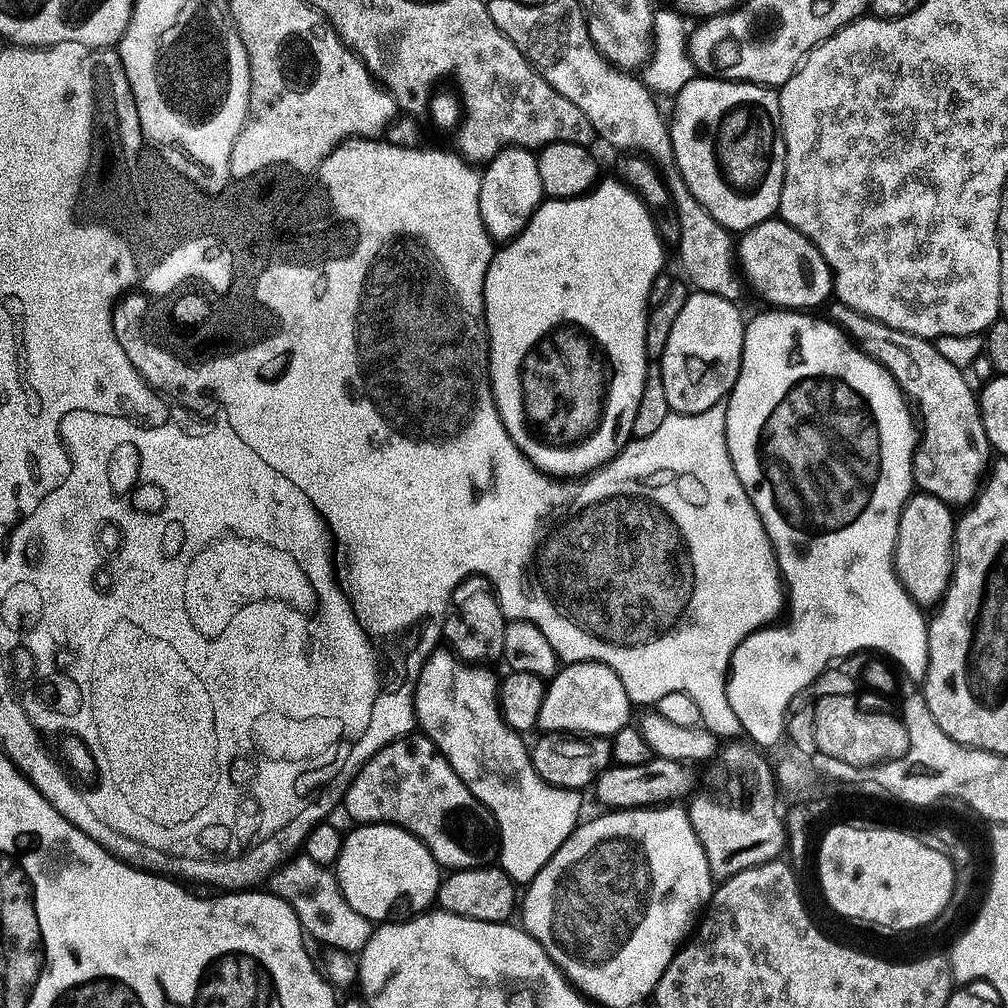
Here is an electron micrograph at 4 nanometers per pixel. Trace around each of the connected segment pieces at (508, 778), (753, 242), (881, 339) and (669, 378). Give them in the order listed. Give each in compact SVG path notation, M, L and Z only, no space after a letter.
M437 650L432 653L432 657L424 664L424 669L420 675L420 681L416 684L416 718L418 728L423 735L434 742L434 746L438 746L438 750L450 762L450 766L454 766L454 770L458 774L458 778L462 778L464 785L470 790L470 794L474 794L474 798L478 798L478 802L482 802L492 811L496 818L496 826L498 829L498 864L504 869L504 873L518 886L527 886L532 883L534 878L538 878L538 874L550 862L550 858L554 858L554 854L558 854L558 850L567 840L572 837L578 825L581 823L580 811L583 810L584 804L581 793L568 792L565 788L555 788L546 783L536 772L536 767L532 761L532 754L529 745L524 745L525 737L519 732L513 732L512 728L504 720L504 713L500 707L500 690L502 687L501 677L495 676L491 672L491 667L477 666L469 664L460 659L455 652L451 650Z
M773 218L758 226L749 228L738 240L738 268L746 281L765 300L765 305L776 310L803 312L820 310L824 303L833 299L836 278L833 276L826 258L786 221Z
M837 303L835 307L830 313L831 319L864 349L866 355L873 356L891 374L905 397L918 409L919 419L920 416L924 419L924 428L922 424L918 436L918 451L912 460L915 487L923 495L938 498L949 506L971 505L980 495L994 453L992 444L986 438L980 401L964 377L967 376L965 369L948 362L933 341L895 332L869 316L850 310L845 304Z
M693 291L670 334L666 354L658 361L666 382L666 398L677 416L697 416L725 403L742 370L746 319L731 300Z

